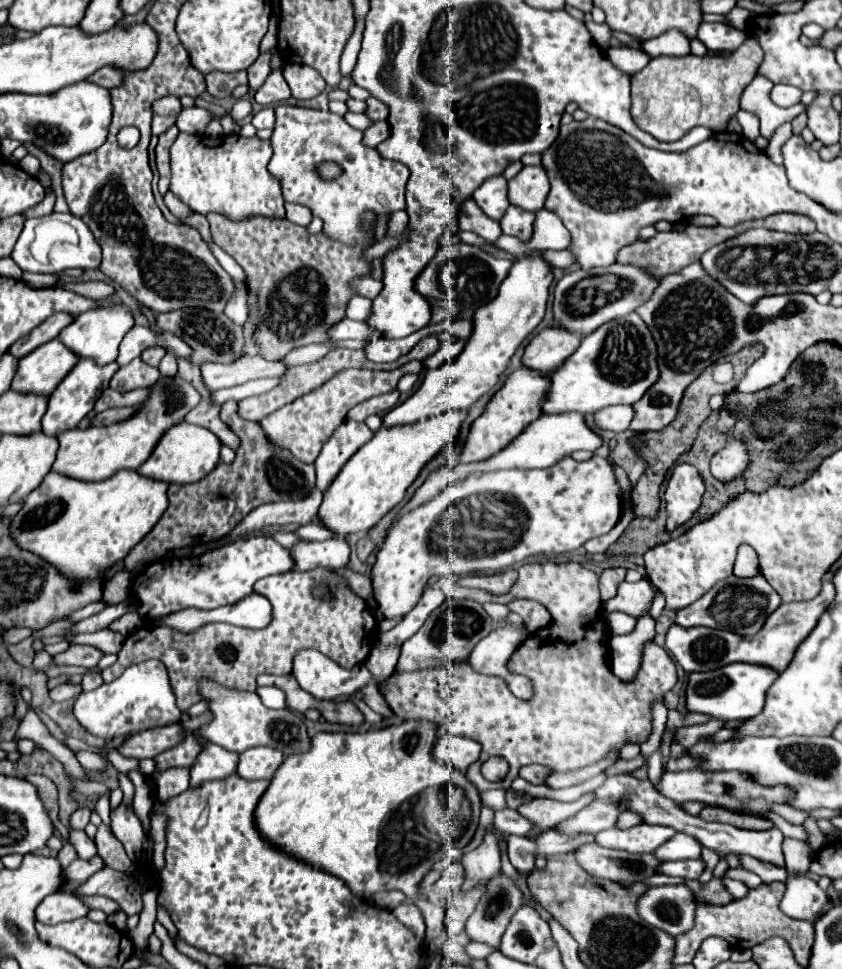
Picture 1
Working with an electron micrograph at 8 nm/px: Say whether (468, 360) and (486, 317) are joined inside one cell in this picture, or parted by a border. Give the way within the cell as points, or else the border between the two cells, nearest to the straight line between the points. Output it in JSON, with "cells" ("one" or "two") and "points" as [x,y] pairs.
{"cells":"one","points":[[484,339]]}

